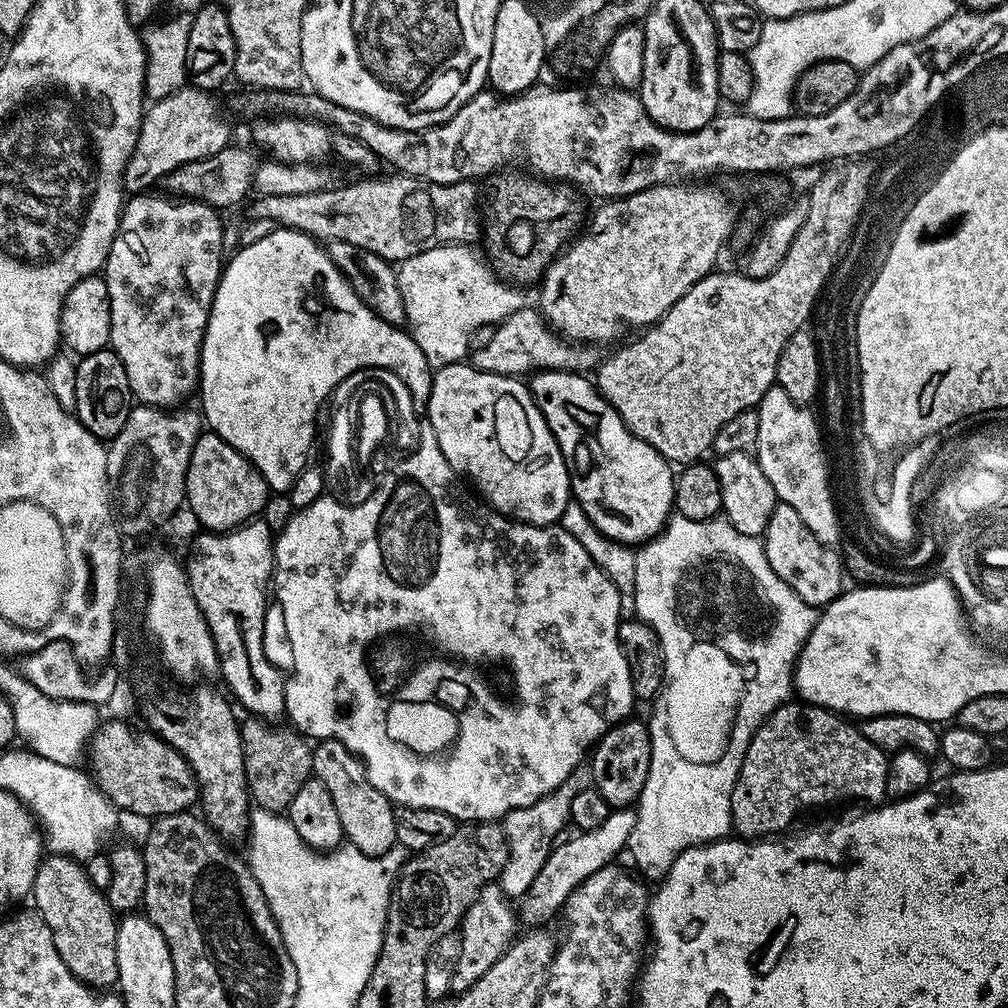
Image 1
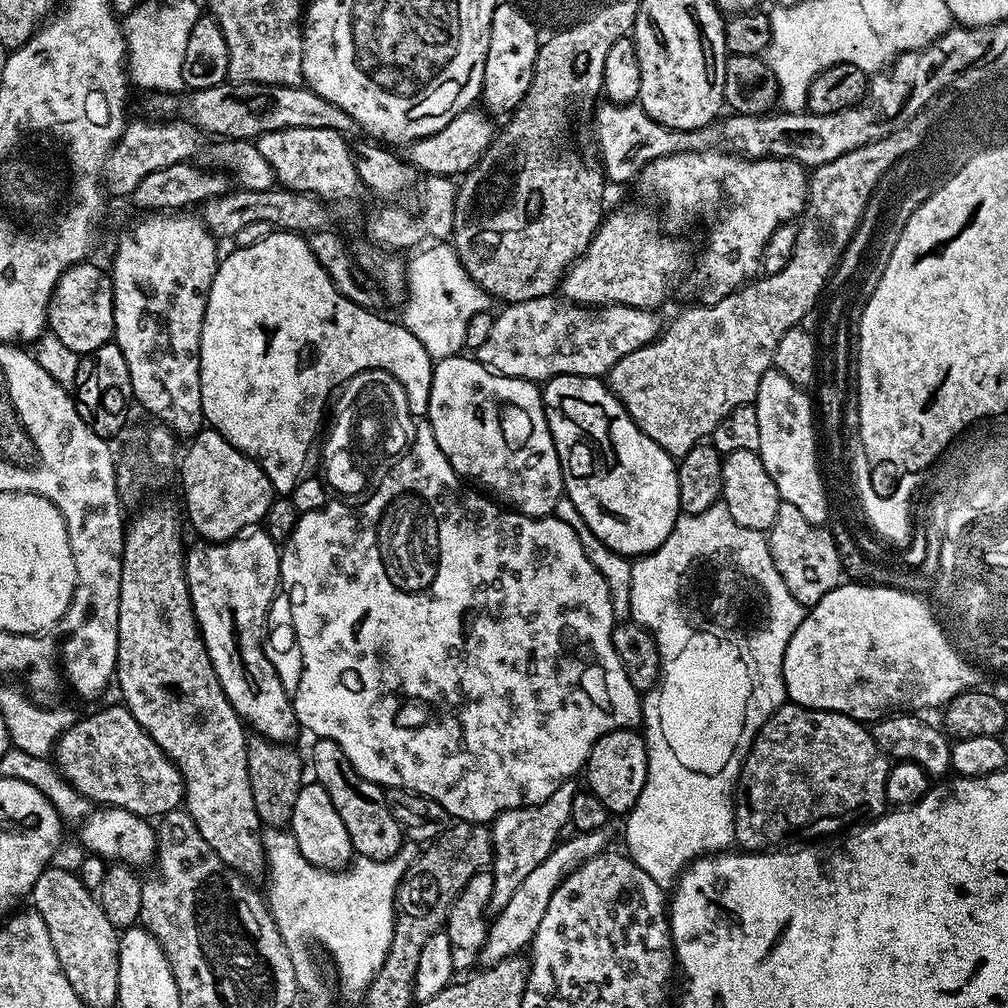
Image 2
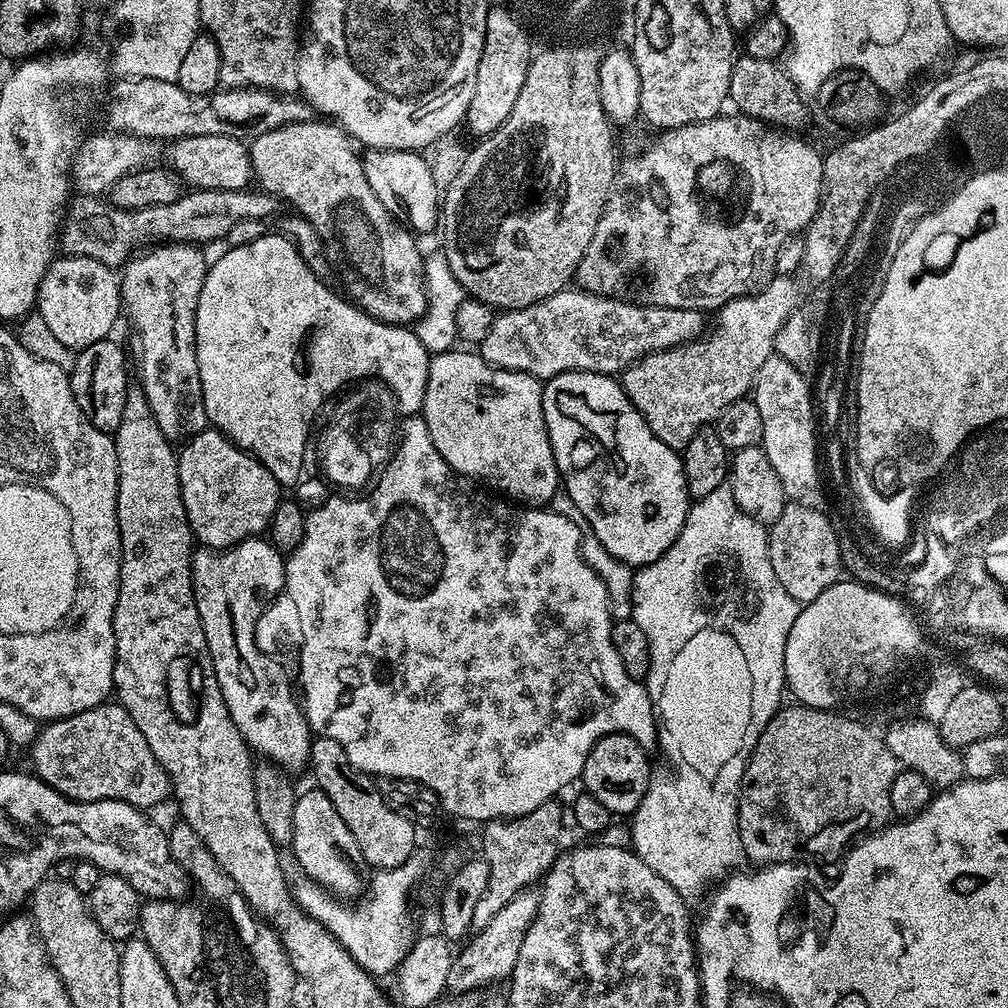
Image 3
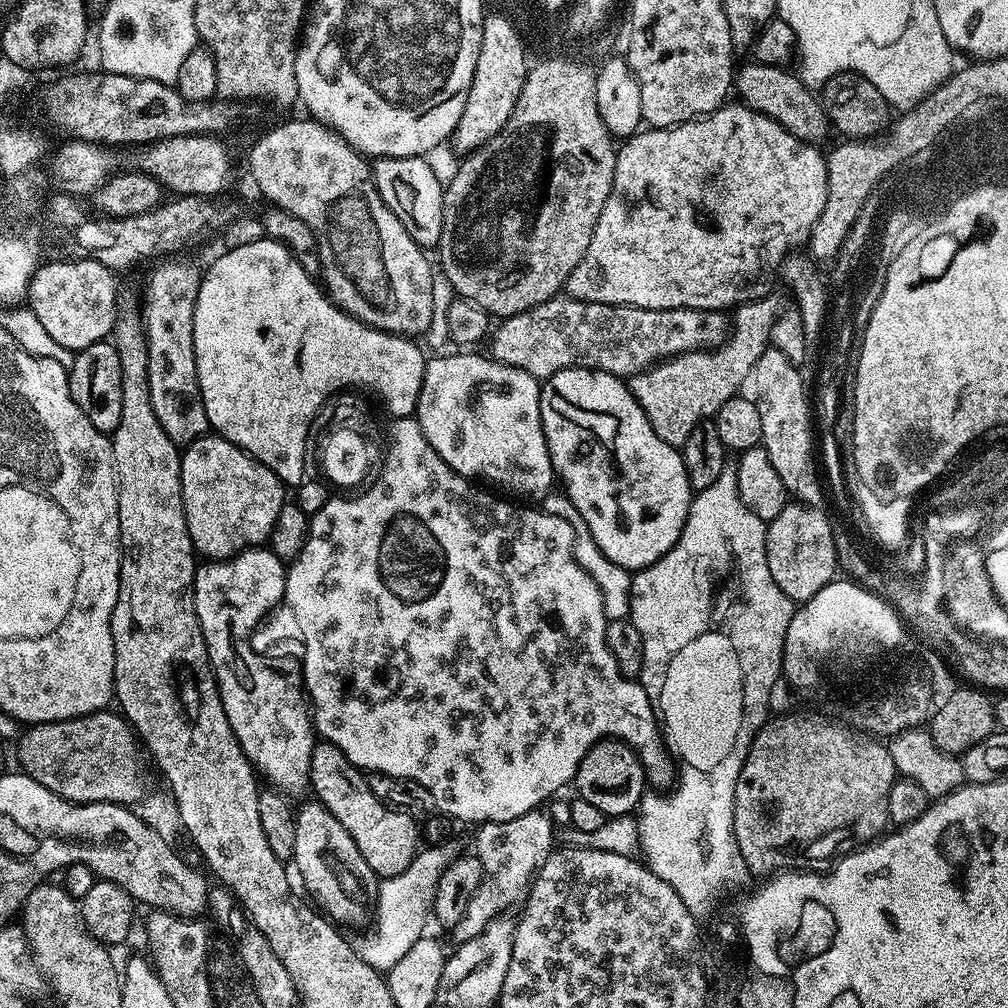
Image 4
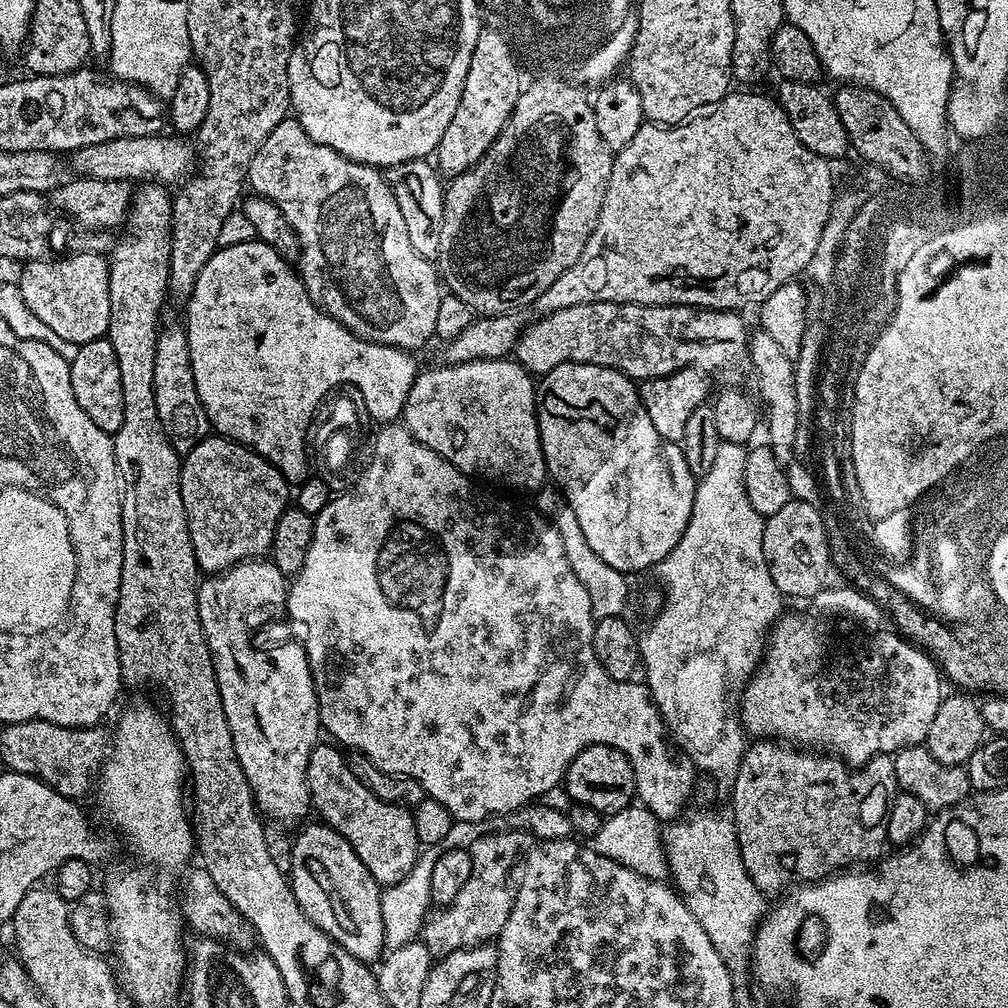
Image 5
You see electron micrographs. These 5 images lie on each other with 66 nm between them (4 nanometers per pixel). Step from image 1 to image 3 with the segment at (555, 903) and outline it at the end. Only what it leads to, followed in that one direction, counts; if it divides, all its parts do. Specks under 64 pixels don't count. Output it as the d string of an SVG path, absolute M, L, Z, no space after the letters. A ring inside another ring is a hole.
M532 890L519 892L517 896L510 898L510 902L506 902L506 906L502 906L502 910L498 910L498 914L494 914L494 918L490 918L490 922L486 922L486 926L475 933L476 937L473 935L463 945L465 948L455 953L448 975L447 991L452 994L472 994L483 989L480 987L491 980L511 977L518 962L522 938L538 910L539 901L539 895Z

